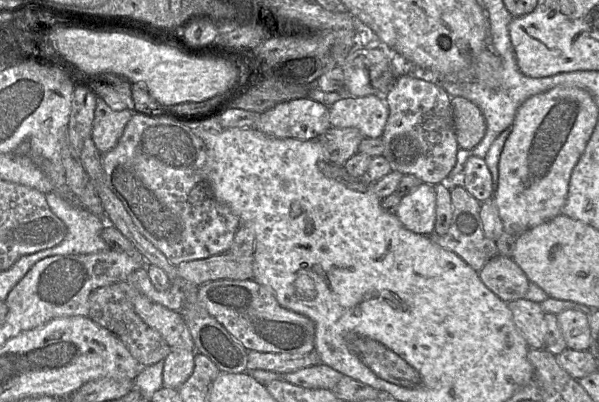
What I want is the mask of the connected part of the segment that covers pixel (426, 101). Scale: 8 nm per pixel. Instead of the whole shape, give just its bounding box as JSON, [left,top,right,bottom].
[381,75,459,183]

